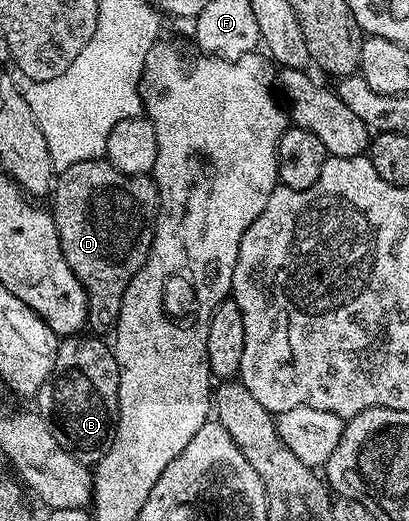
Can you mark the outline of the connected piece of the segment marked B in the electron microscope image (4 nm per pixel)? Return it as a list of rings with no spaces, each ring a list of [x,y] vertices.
[[[64,337],[60,339],[60,348],[54,361],[54,369],[50,377],[40,387],[40,394],[35,396],[35,410],[50,425],[50,433],[54,433],[54,441],[66,449],[78,461],[89,465],[100,462],[100,458],[110,449],[116,432],[116,419],[120,415],[118,409],[118,381],[120,367],[116,364],[116,353],[111,346],[103,343],[103,338],[84,339],[85,337]]]

